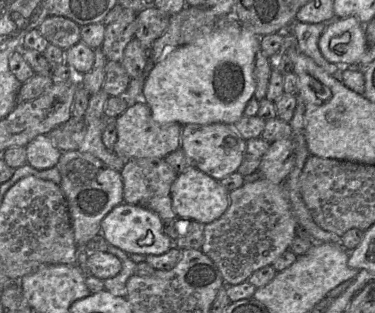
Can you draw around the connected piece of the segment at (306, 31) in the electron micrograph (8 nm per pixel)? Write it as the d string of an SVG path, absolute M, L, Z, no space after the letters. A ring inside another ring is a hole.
M295 21L288 29L296 37L301 53L311 58L328 74L342 82L342 72L349 67L357 66L338 66L324 58L319 49L318 42L326 25L327 23L303 23Z

